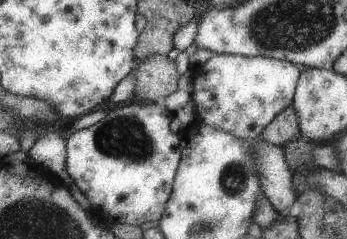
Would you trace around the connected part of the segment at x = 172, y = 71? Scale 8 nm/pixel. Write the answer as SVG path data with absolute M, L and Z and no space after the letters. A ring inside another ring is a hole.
M162 54L149 55L131 74L137 80L133 100L163 102L178 91L182 74L176 61Z

